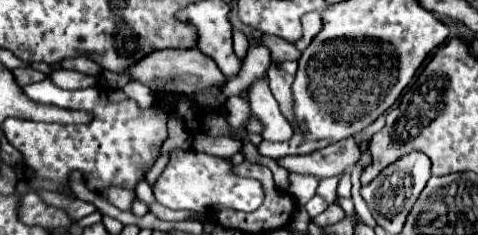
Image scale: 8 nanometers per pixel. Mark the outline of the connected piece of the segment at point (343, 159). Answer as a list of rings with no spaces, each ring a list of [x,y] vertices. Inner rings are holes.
[[[346,137],[338,143],[332,143],[324,149],[318,149],[308,155],[292,155],[278,159],[278,165],[286,171],[300,175],[314,175],[318,179],[342,175],[360,159],[360,149],[354,137]]]

